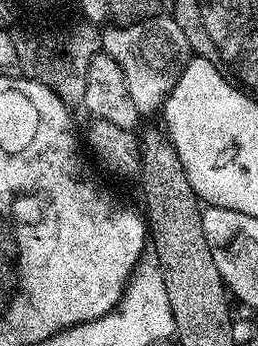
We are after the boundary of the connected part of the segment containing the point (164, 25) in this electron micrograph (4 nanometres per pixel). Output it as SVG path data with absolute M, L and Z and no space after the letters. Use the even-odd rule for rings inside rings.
M175 17L148 18L145 22L112 24L98 38L103 53L109 54L124 70L124 79L130 96L141 116L148 116L161 109L174 79L189 61L190 47Z

